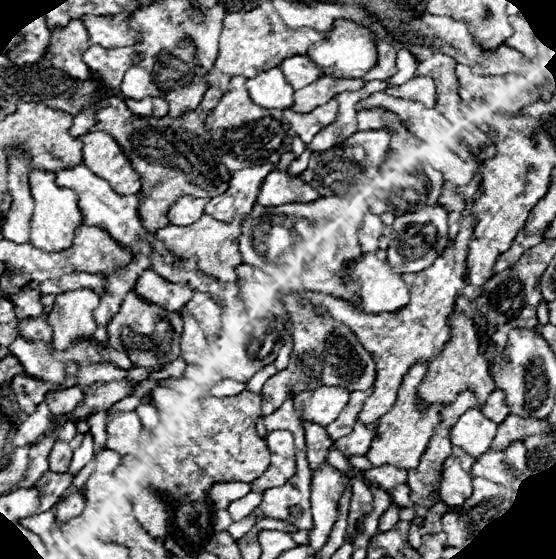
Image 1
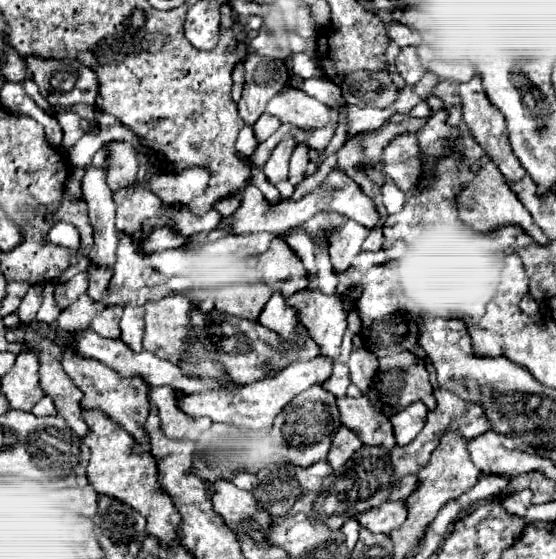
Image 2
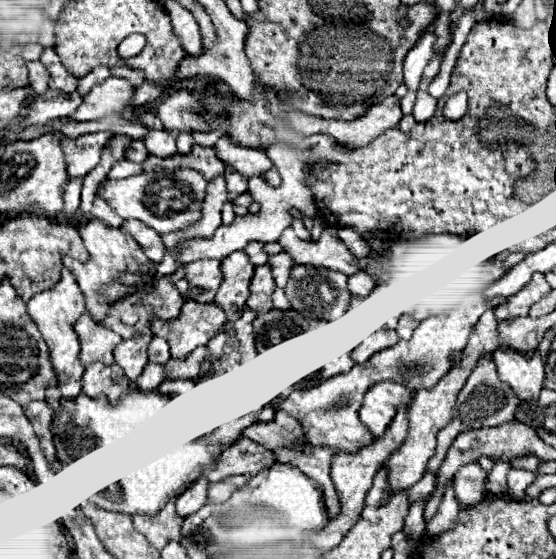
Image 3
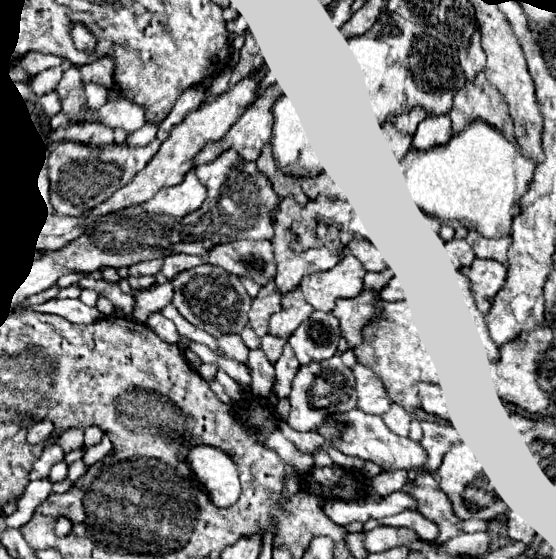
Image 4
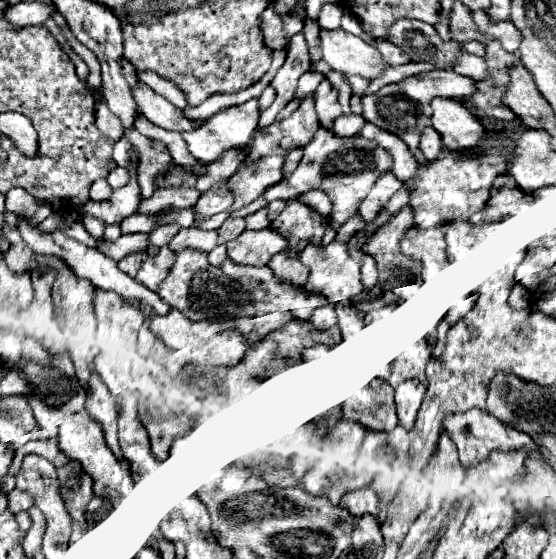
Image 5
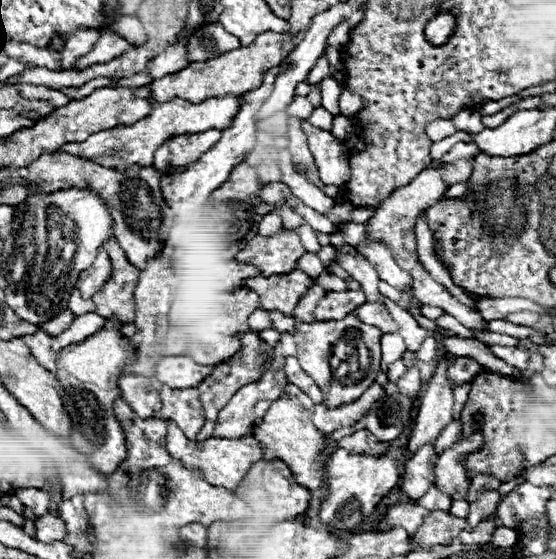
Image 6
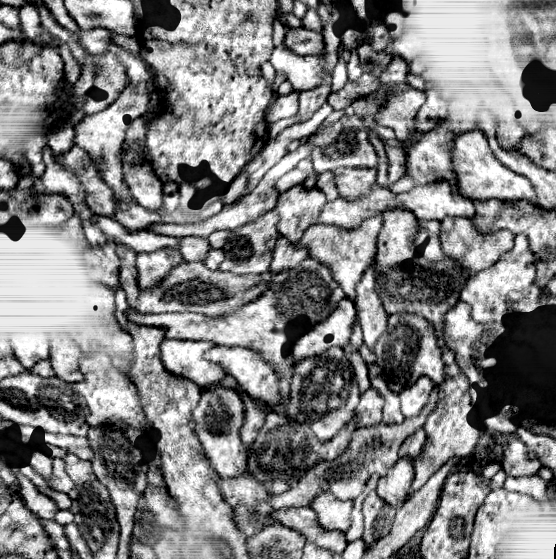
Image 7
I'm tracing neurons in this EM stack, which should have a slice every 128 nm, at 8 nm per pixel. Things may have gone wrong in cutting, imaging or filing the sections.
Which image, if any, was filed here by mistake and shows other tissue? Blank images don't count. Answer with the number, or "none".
none

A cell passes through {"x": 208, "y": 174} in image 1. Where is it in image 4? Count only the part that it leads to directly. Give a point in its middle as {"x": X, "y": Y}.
{"x": 353, "y": 312}

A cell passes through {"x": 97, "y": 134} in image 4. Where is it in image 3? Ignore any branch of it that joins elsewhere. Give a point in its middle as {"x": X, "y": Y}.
{"x": 497, "y": 484}

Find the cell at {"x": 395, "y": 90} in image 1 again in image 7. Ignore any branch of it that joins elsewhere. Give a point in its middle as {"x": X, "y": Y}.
{"x": 331, "y": 515}

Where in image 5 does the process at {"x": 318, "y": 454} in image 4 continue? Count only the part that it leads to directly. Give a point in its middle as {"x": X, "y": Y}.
{"x": 344, "y": 92}

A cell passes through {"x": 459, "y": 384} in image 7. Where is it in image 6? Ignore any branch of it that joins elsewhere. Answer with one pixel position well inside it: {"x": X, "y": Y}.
{"x": 35, "y": 387}

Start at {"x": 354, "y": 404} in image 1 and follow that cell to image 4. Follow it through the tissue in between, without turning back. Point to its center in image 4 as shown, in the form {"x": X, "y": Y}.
{"x": 176, "y": 262}

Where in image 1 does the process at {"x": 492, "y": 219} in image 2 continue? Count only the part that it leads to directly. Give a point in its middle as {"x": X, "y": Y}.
{"x": 58, "y": 216}

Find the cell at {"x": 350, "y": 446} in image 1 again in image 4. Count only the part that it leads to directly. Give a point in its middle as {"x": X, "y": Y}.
{"x": 145, "y": 267}

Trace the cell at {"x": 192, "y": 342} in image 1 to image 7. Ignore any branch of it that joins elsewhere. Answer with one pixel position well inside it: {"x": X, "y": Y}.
{"x": 324, "y": 181}

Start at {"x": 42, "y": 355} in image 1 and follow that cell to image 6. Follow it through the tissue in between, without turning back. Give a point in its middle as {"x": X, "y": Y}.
{"x": 485, "y": 506}

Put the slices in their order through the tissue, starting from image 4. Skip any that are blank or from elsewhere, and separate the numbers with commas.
4, 3, 6, 5, 2, 7, 1

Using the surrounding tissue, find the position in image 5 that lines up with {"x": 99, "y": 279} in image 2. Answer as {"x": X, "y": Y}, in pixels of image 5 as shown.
{"x": 124, "y": 208}

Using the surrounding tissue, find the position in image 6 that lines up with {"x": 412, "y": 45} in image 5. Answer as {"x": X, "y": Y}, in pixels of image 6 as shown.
{"x": 462, "y": 433}

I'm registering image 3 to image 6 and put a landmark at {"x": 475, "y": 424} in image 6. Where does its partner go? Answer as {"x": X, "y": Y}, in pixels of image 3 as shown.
{"x": 125, "y": 51}

